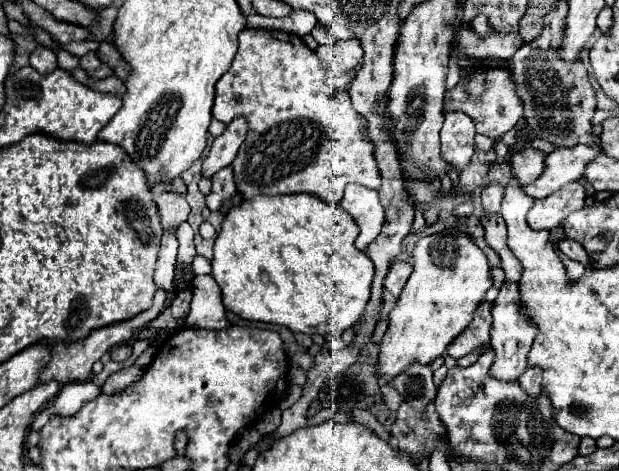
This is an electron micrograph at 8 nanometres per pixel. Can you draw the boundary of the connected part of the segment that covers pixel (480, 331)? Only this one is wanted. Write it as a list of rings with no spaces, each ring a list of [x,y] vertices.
[[[483,302],[477,306],[477,312],[473,314],[473,320],[465,332],[461,332],[453,344],[449,344],[447,354],[455,360],[467,356],[473,350],[489,348],[489,330],[492,326],[491,303]]]

